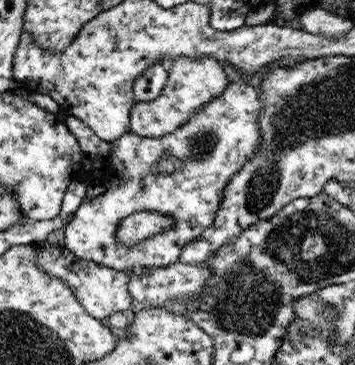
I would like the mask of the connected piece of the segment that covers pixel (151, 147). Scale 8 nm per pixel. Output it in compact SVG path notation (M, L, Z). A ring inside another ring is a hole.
M243 74L232 75L228 86L220 96L205 104L190 120L184 122L180 129L174 130L171 134L161 138L143 138L127 133L114 140L111 143L111 161L118 169L109 179L108 190L94 198L86 198L73 212L73 218L64 227L64 246L78 258L119 271L132 267L166 267L174 264L179 260L182 247L196 240L204 230L213 225L224 187L261 146L259 112L261 112L261 100L258 98L258 91L256 92L256 82ZM164 153L170 153L183 162L170 174L153 170ZM144 211L173 216L175 224L166 232L159 232L137 244L124 245L117 242L115 232L119 222L129 214Z

